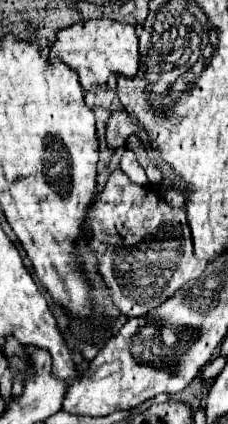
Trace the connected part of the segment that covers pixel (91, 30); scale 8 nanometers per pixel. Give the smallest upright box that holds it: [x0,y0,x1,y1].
[50,19,138,91]

